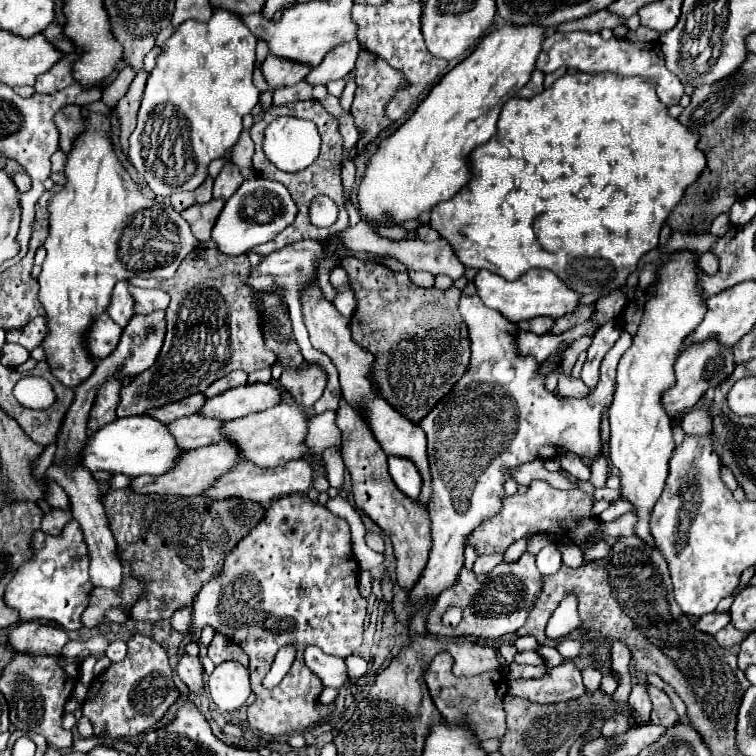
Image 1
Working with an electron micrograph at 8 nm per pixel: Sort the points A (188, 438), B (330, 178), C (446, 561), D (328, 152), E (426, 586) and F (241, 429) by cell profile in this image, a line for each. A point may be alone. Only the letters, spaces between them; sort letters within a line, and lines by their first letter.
A
B D
C E
F

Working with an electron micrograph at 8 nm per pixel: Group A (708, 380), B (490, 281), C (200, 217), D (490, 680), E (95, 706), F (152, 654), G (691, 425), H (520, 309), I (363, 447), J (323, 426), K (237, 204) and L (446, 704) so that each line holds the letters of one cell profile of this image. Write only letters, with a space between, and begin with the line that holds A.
A
B H
C
D L
E F
G
I
J
K

